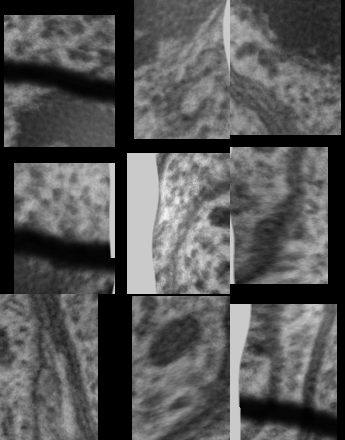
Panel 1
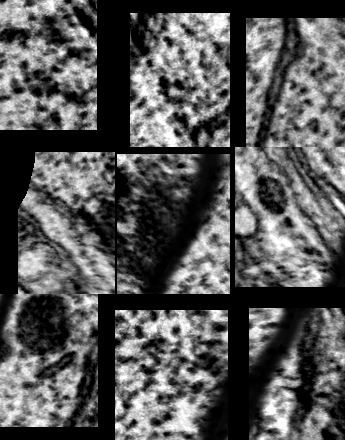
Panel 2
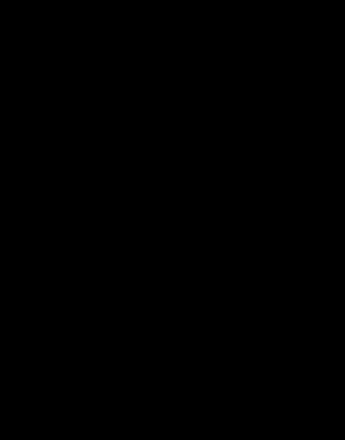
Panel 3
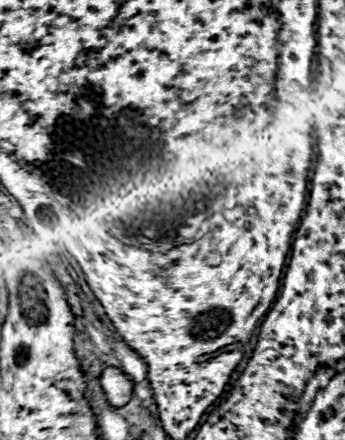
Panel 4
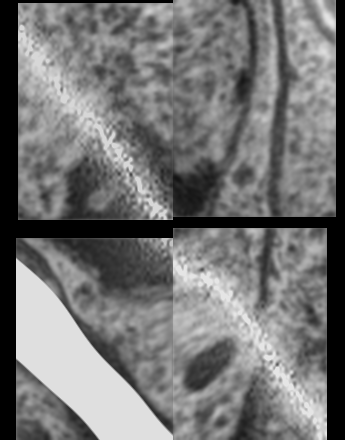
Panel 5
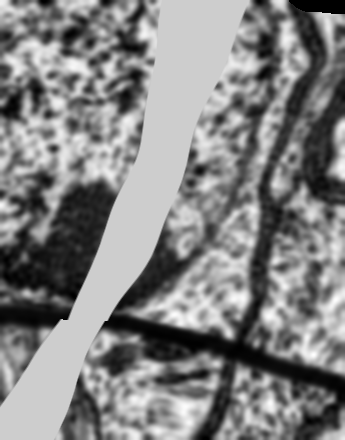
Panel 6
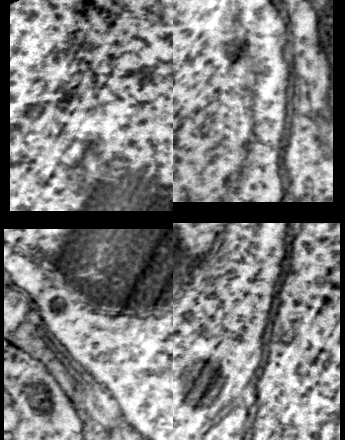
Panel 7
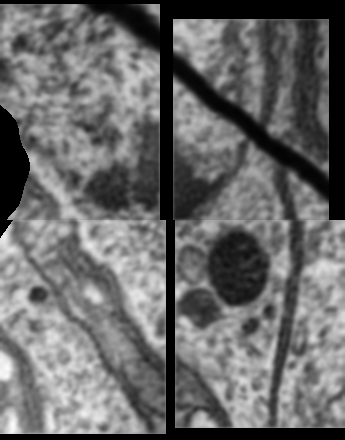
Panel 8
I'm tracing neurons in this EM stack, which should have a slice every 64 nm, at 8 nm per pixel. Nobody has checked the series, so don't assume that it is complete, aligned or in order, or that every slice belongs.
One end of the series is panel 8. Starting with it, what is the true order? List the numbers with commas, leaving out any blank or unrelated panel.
8, 6, 2, 7, 4, 5, 1

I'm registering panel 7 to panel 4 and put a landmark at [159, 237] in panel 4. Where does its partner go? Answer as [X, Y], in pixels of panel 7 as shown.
[152, 302]

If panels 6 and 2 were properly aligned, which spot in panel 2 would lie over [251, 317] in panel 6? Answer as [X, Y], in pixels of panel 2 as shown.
[259, 144]

